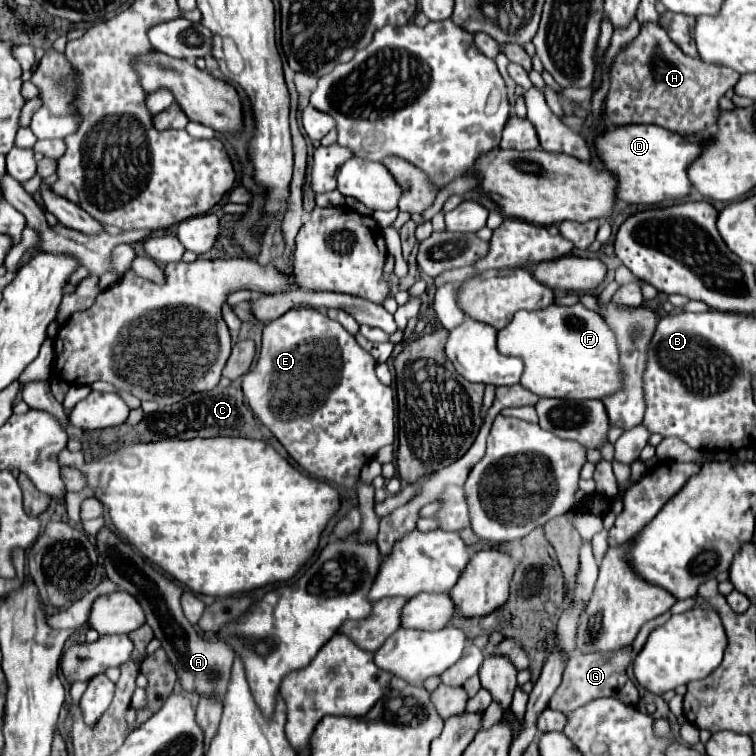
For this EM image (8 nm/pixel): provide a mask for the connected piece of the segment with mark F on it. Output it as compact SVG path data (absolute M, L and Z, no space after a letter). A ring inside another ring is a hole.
M575 303L571 307L557 307L549 305L537 311L517 311L507 327L497 333L497 349L503 355L513 355L523 359L525 369L519 379L519 385L527 391L535 393L539 398L559 398L572 401L579 399L603 399L603 395L611 395L619 389L621 375L619 375L619 351L615 347L615 335L603 319Z

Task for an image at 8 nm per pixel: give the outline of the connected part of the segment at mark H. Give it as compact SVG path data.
M641 23L639 35L625 45L609 67L609 91L605 97L605 119L615 125L653 123L679 135L699 135L715 127L719 99L735 87L739 73L687 57L657 23Z

